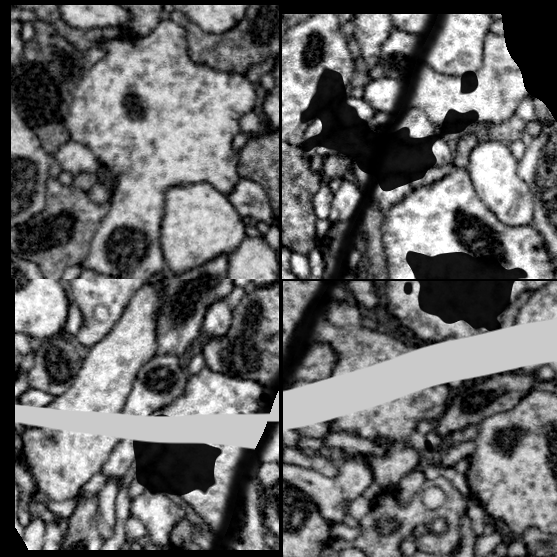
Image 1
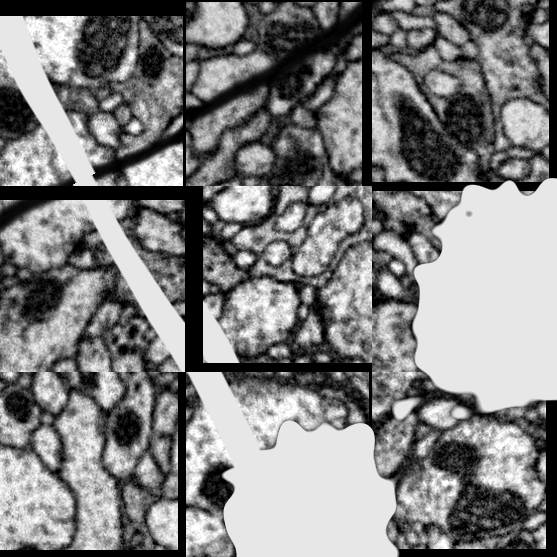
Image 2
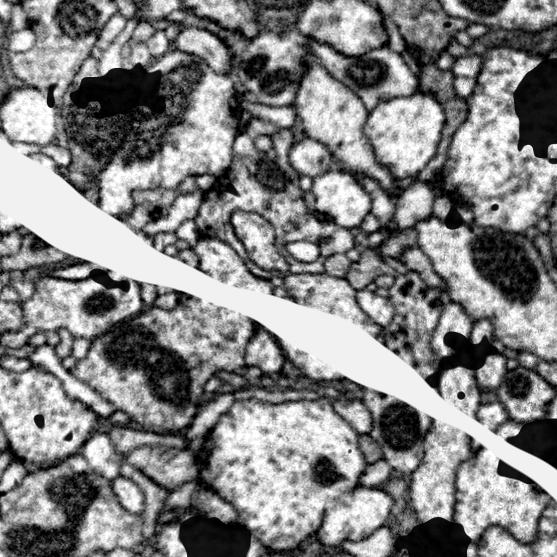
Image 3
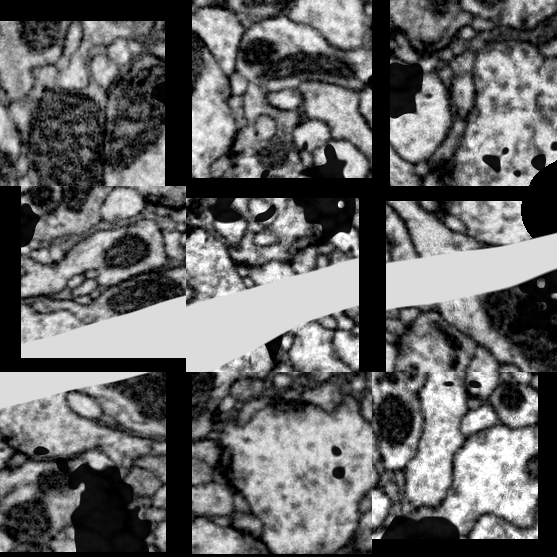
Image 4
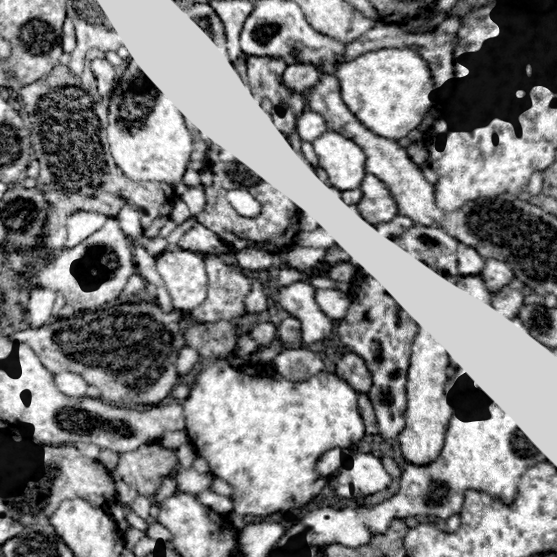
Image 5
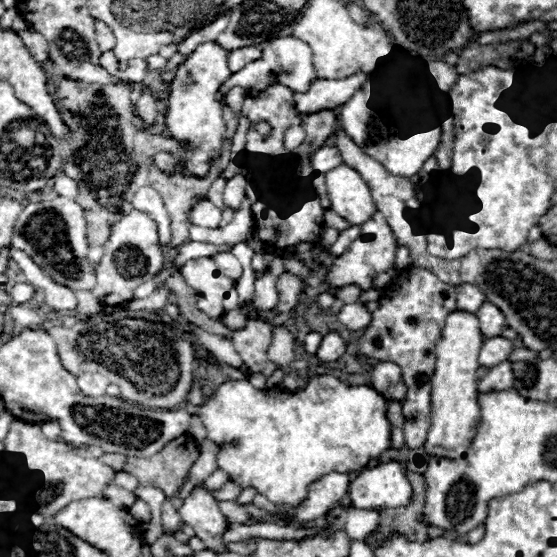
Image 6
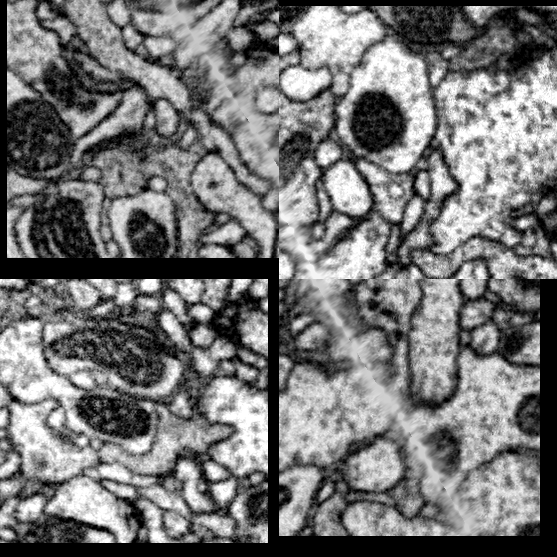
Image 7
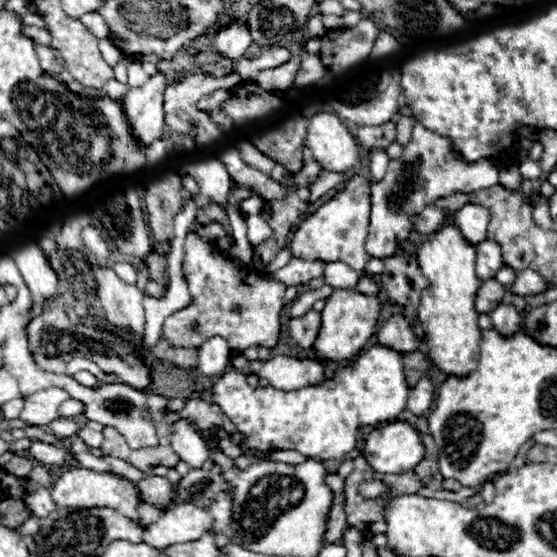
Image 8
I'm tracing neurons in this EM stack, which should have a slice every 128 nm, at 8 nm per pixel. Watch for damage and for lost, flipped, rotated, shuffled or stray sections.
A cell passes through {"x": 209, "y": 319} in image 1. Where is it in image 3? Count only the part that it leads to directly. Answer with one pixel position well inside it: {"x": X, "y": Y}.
{"x": 308, "y": 158}

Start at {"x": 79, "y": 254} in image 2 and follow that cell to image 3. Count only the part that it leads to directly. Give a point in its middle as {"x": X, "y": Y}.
{"x": 442, "y": 205}

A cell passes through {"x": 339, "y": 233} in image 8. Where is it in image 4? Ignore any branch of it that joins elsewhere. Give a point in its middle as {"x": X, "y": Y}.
{"x": 391, "y": 224}

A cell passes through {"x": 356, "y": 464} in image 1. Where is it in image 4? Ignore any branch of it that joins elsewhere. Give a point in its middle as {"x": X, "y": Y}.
{"x": 124, "y": 253}

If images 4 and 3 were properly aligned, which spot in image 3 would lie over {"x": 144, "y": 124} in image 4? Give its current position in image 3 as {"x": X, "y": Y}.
{"x": 179, "y": 106}

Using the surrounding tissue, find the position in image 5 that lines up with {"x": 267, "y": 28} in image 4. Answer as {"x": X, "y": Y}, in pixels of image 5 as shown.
{"x": 263, "y": 8}

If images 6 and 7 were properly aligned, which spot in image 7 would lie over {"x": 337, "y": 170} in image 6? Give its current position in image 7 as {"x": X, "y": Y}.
{"x": 332, "y": 168}

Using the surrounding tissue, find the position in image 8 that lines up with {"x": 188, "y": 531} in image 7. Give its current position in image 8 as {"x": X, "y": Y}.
{"x": 199, "y": 521}

